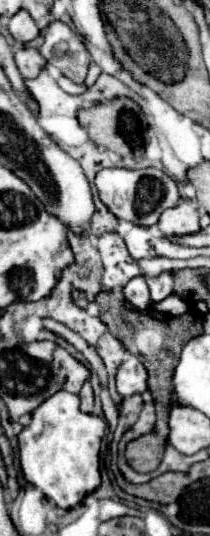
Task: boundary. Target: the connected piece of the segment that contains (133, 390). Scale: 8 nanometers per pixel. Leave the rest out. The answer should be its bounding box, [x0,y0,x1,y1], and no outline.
[115,356,147,398]

